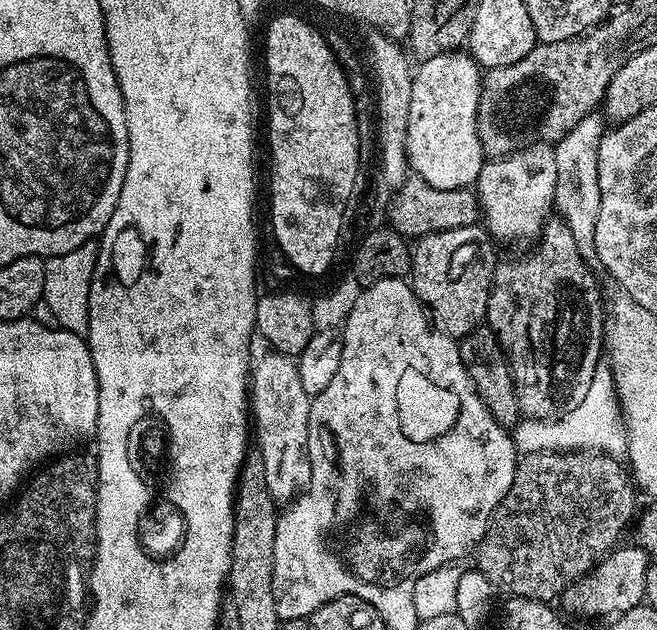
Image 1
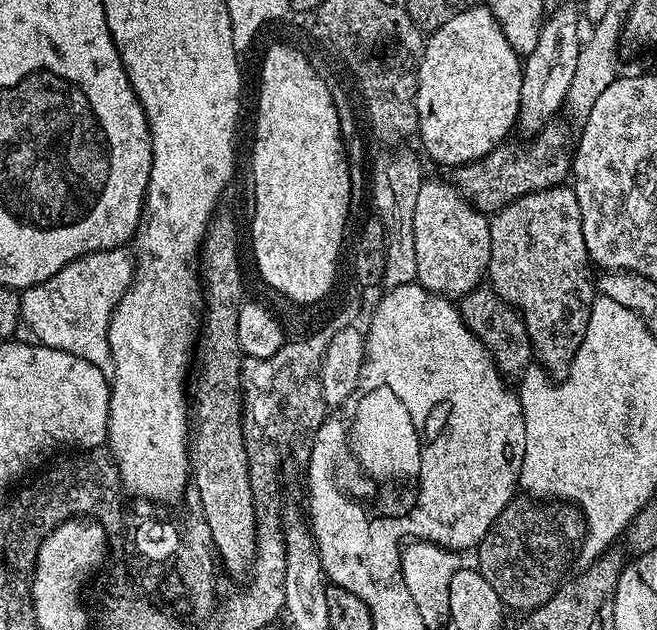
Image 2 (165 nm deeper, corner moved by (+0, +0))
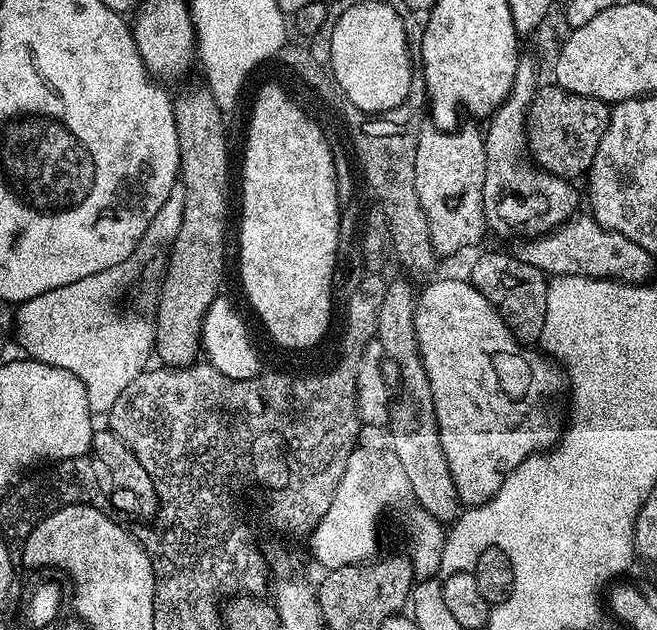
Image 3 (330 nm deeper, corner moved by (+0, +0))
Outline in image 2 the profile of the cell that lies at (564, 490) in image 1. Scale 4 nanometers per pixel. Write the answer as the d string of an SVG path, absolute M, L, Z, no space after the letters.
M532 498L523 499L512 499L498 514L475 549L474 564L486 582L494 586L494 594L498 594L505 609L517 608L520 614L527 614L555 596L558 581L565 575L568 551L581 539L584 522L575 507L545 506Z

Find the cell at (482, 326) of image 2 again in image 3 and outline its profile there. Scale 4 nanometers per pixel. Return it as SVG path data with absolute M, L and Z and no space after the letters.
M484 252L472 264L470 283L494 306L510 334L522 345L539 345L542 326L546 322L546 294L549 277L542 269L520 260L508 252Z

